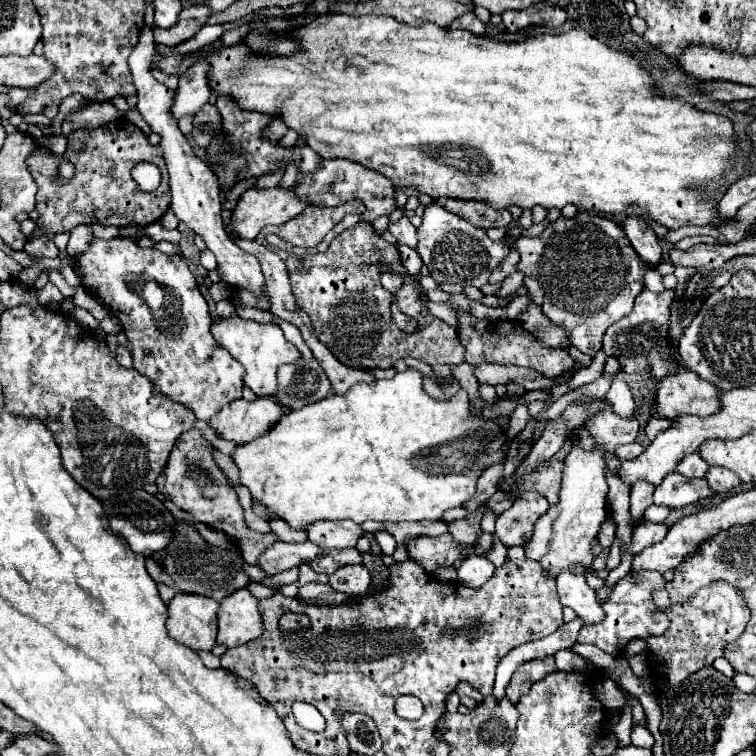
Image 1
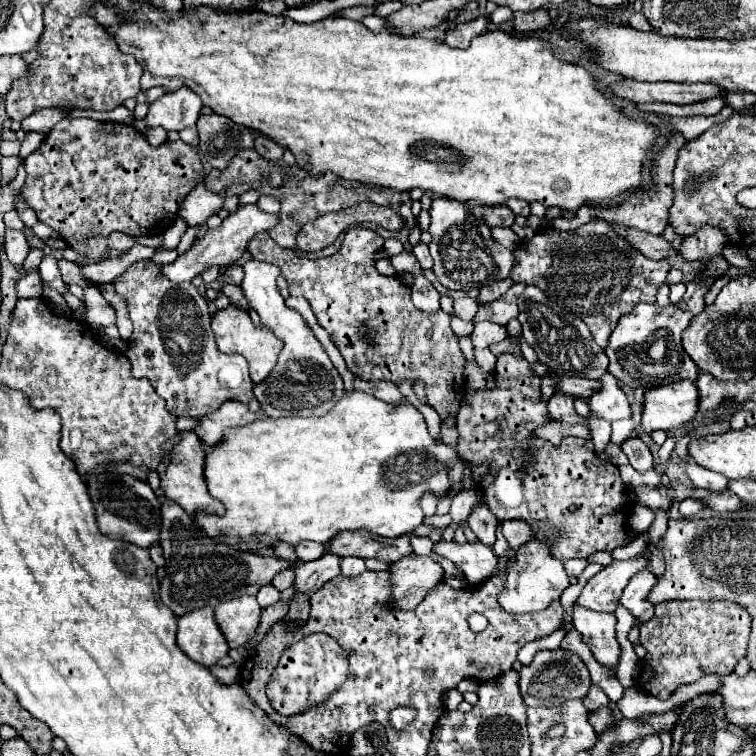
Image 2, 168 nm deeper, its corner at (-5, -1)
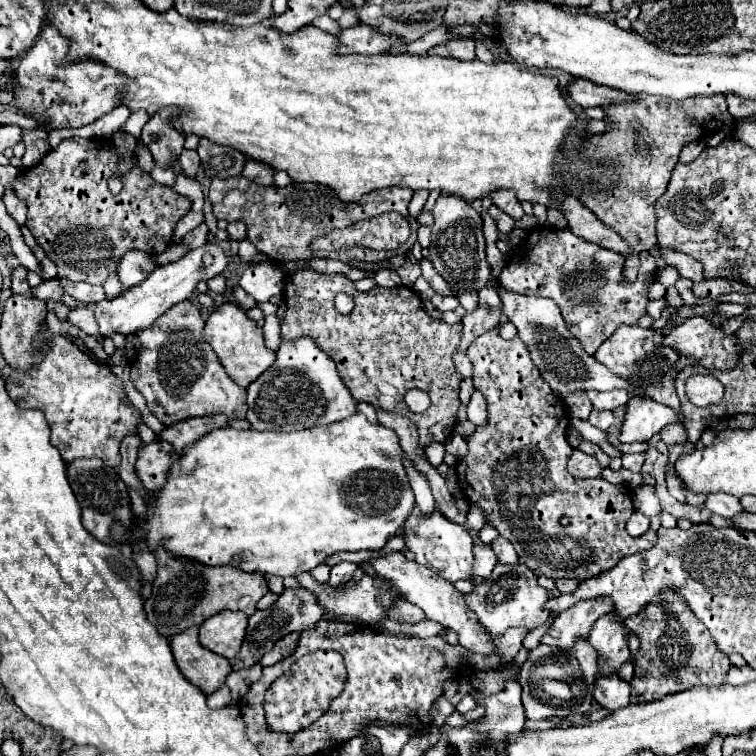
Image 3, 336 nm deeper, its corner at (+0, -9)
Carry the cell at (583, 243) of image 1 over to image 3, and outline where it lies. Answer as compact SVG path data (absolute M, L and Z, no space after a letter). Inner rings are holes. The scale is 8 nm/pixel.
M537 226L531 230L527 240L509 254L497 280L499 286L509 292L553 298L561 308L571 336L579 340L587 354L593 356L619 326L635 324L645 314L645 306L649 302L645 278L657 268L653 256L649 252L641 254L639 276L633 284L625 280L621 272L623 264L625 258L619 252L591 244L575 236L569 228L551 230L549 226Z

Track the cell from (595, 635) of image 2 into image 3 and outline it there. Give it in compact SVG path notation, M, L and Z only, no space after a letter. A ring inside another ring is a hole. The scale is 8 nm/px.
M611 674L611 676L597 676L597 682L595 682L595 700L605 708L605 710L617 710L617 708L623 708L623 706L629 706L631 700L629 700L629 694L631 694L631 688L627 682L619 680L617 674Z

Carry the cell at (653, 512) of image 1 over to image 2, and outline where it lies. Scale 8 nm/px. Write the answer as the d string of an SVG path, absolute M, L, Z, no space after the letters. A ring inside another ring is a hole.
M682 500L680 504L678 504L678 510L680 510L680 514L684 516L684 518L690 518L690 516L694 516L698 510L702 510L704 506L700 504L700 502L696 502L696 500Z

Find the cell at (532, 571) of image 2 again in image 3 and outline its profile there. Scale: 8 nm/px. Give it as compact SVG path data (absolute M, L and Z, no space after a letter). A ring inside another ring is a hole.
M497 564L487 582L491 584L491 592L483 592L483 584L479 584L471 594L465 594L465 602L479 616L481 626L491 636L505 634L507 628L525 628L531 632L547 622L549 612L543 610L543 604L549 600L549 590L537 584L537 576L527 566Z

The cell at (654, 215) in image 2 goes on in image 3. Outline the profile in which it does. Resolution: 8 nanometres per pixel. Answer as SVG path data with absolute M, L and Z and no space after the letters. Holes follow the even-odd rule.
M639 94L633 102L629 104L611 104L611 106L603 106L605 110L605 122L607 128L605 132L593 136L591 140L587 140L583 154L583 160L589 162L593 168L597 166L609 166L615 168L619 172L619 182L611 188L605 188L601 192L593 192L593 190L583 190L579 194L579 200L589 206L589 210L609 228L613 228L629 246L629 256L626 257L623 275L629 282L634 282L637 278L638 269L640 267L639 254L643 250L649 250L651 246L657 244L657 232L655 232L655 202L657 198L665 192L671 172L679 160L679 152L685 144L693 142L693 140L703 140L707 136L711 136L713 132L717 132L719 128L723 128L725 124L735 124L735 118L731 118L731 114L727 112L727 102L723 94L715 94L715 98L711 96L699 96L699 98L685 98L685 100L673 100L673 98L655 98L649 94Z

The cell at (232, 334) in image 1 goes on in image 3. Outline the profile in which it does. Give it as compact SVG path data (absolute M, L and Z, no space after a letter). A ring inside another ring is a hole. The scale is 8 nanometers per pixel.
M225 302L219 308L215 308L209 314L203 332L205 342L215 350L227 374L233 378L233 382L237 382L243 388L247 388L253 380L257 380L259 374L263 374L275 362L275 354L265 348L263 330L257 328L257 322L247 318L245 310L239 308L235 302Z

